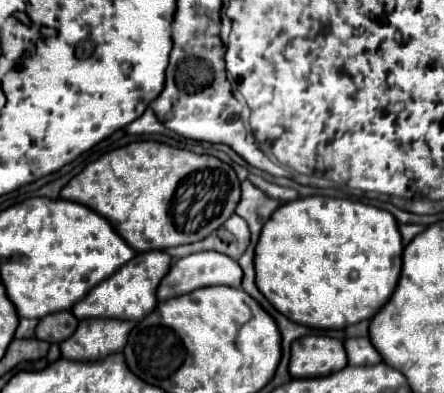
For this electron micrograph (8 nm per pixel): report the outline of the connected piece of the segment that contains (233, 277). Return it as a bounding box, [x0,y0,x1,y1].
[158,251,242,301]

